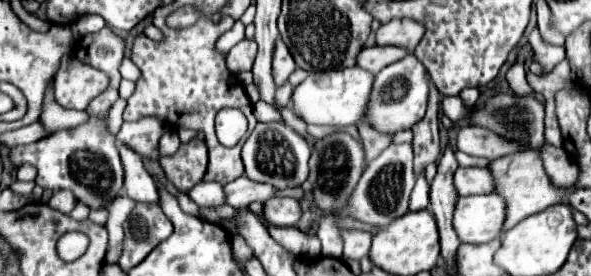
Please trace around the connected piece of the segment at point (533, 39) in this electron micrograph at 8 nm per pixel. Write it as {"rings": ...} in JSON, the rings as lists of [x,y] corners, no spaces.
{"rings":[[[535,26],[529,36],[527,36],[533,52],[535,52],[535,60],[541,62],[541,66],[545,68],[545,72],[549,72],[557,62],[561,62],[565,58],[565,46],[553,46],[549,42],[545,42],[539,34],[539,28]]]}

